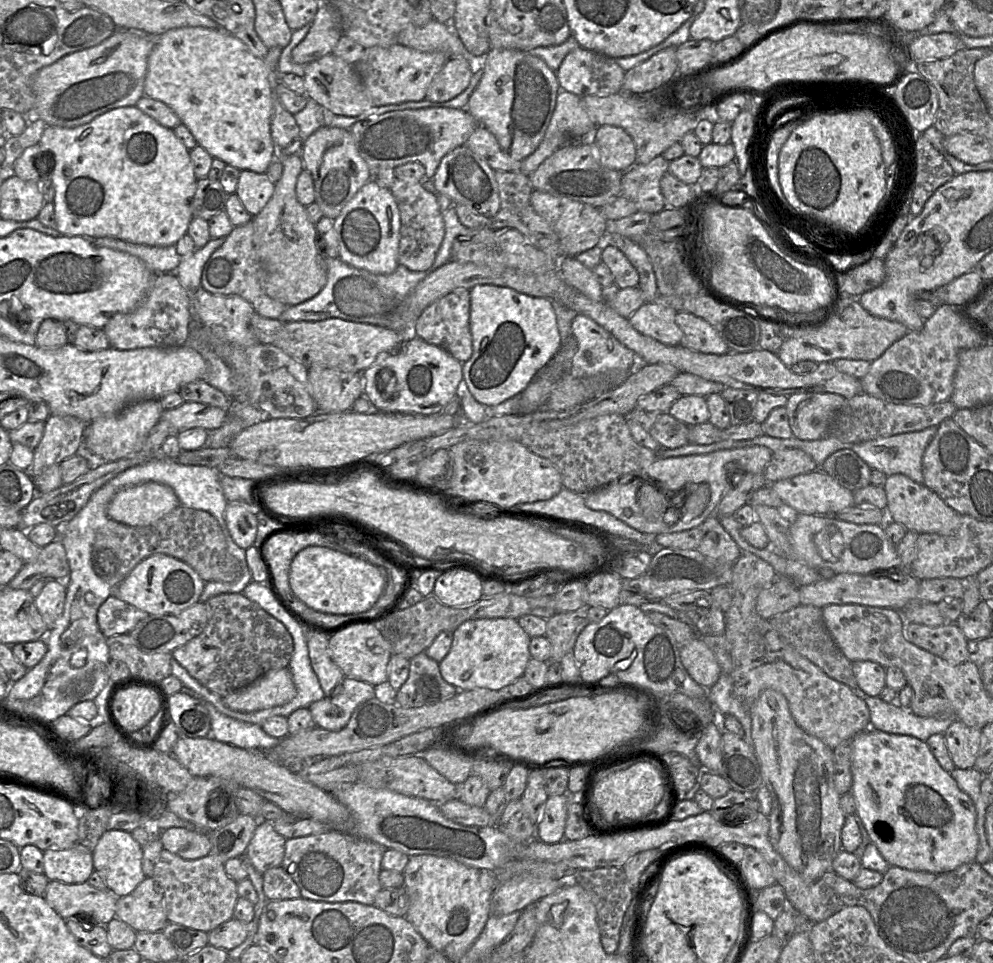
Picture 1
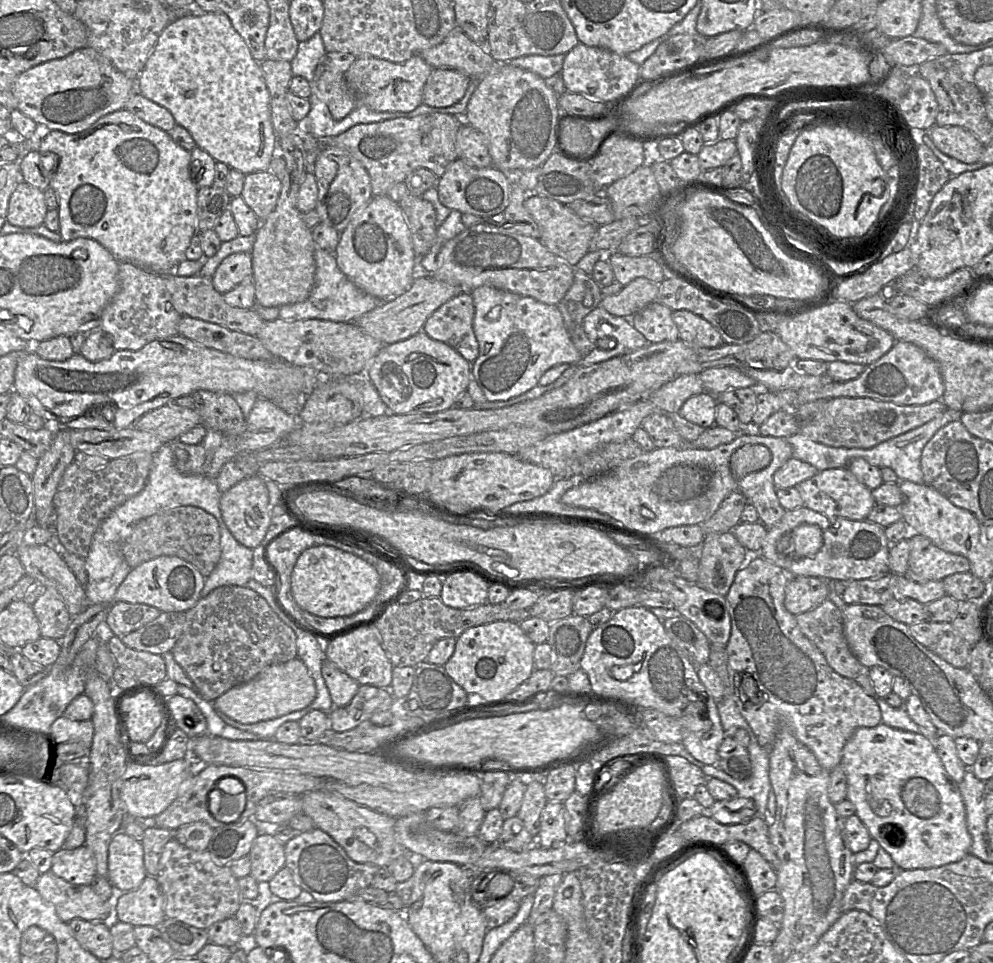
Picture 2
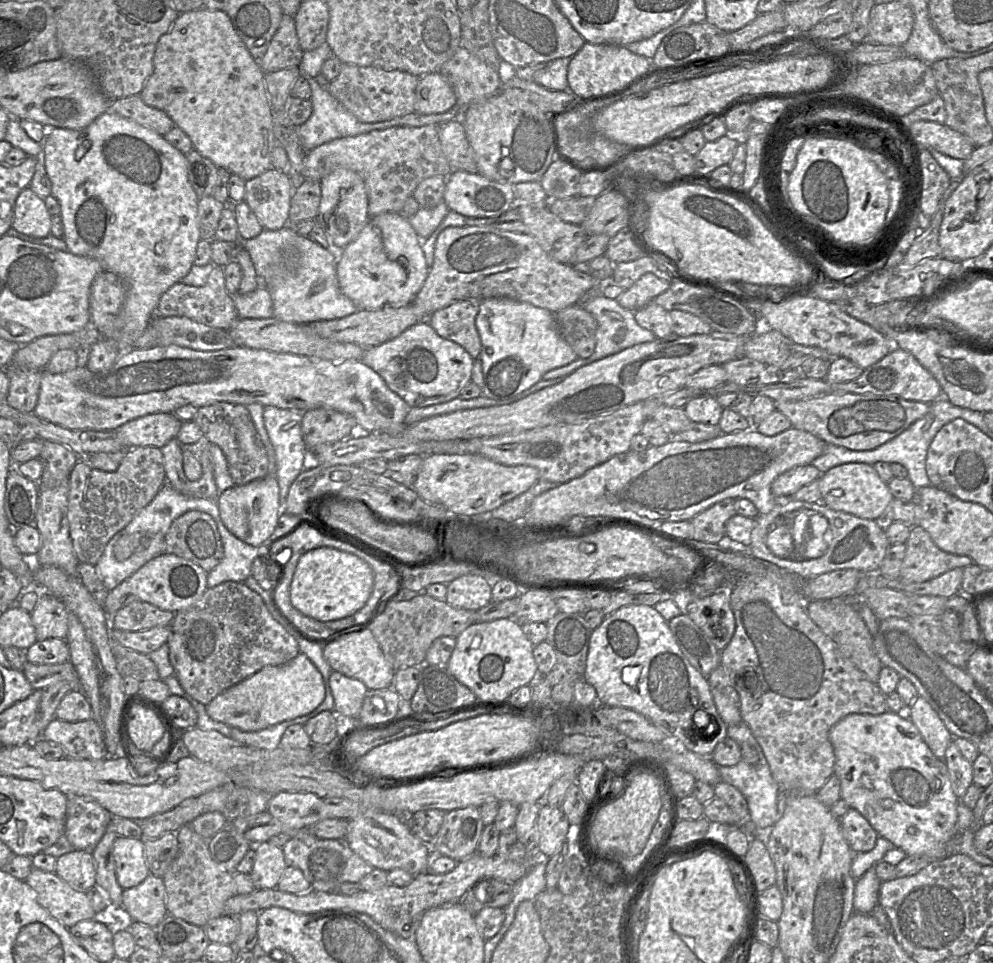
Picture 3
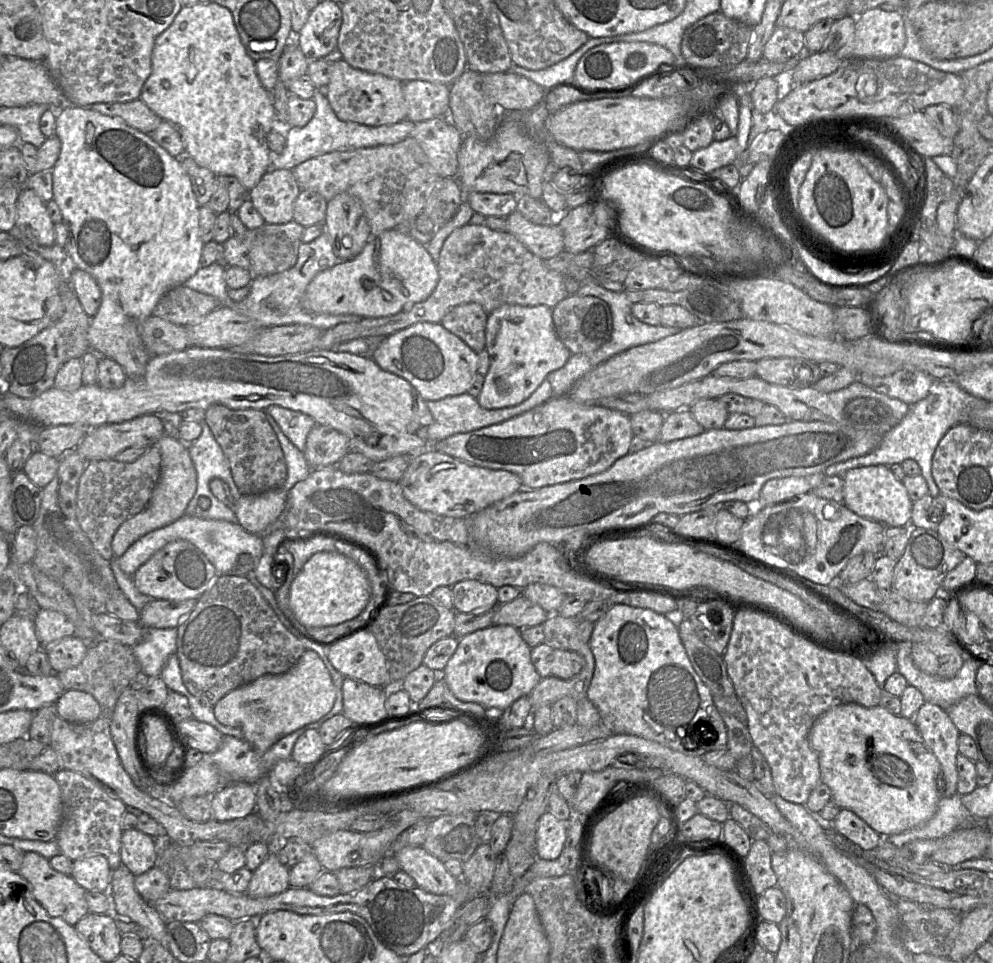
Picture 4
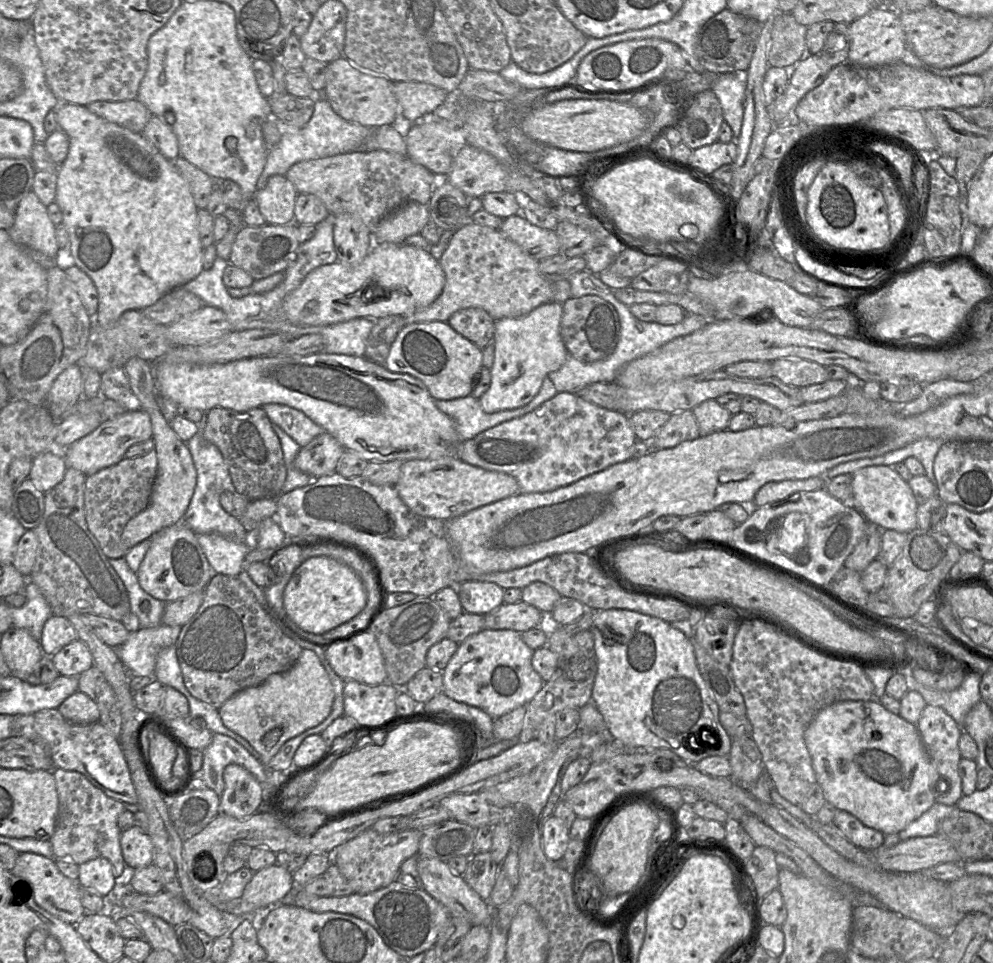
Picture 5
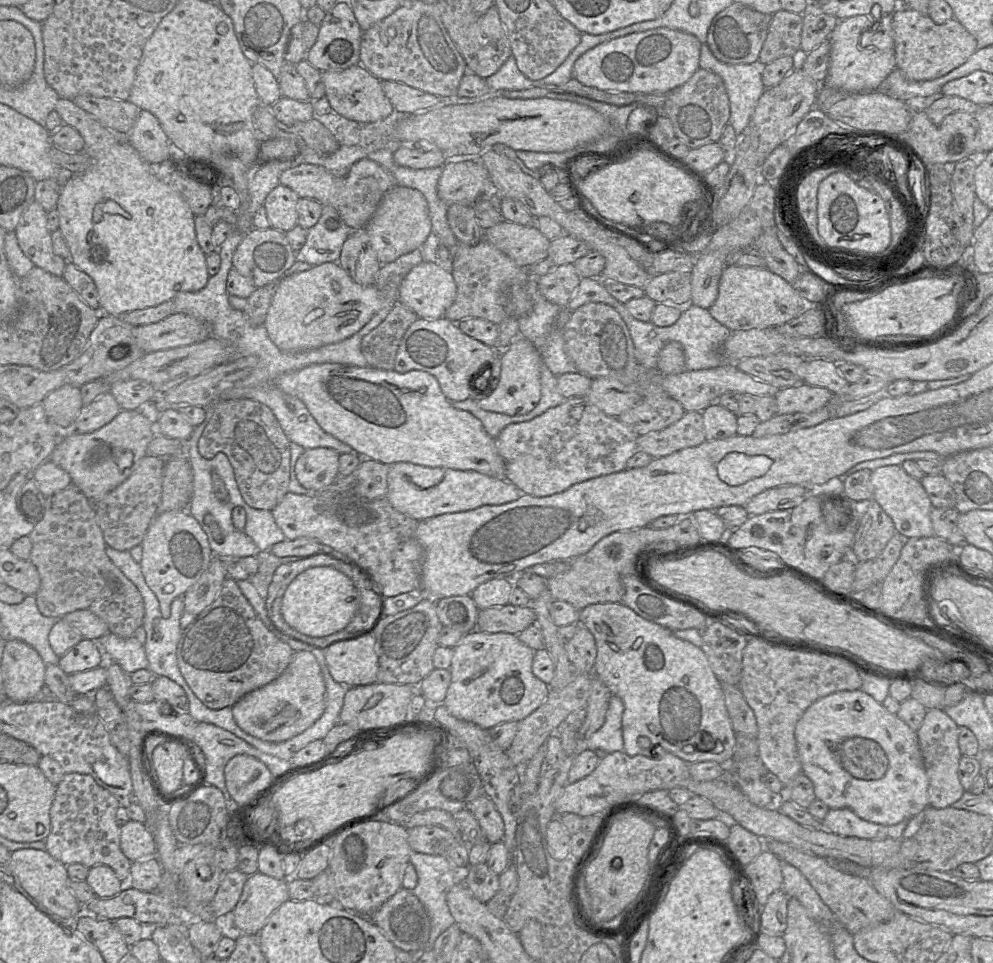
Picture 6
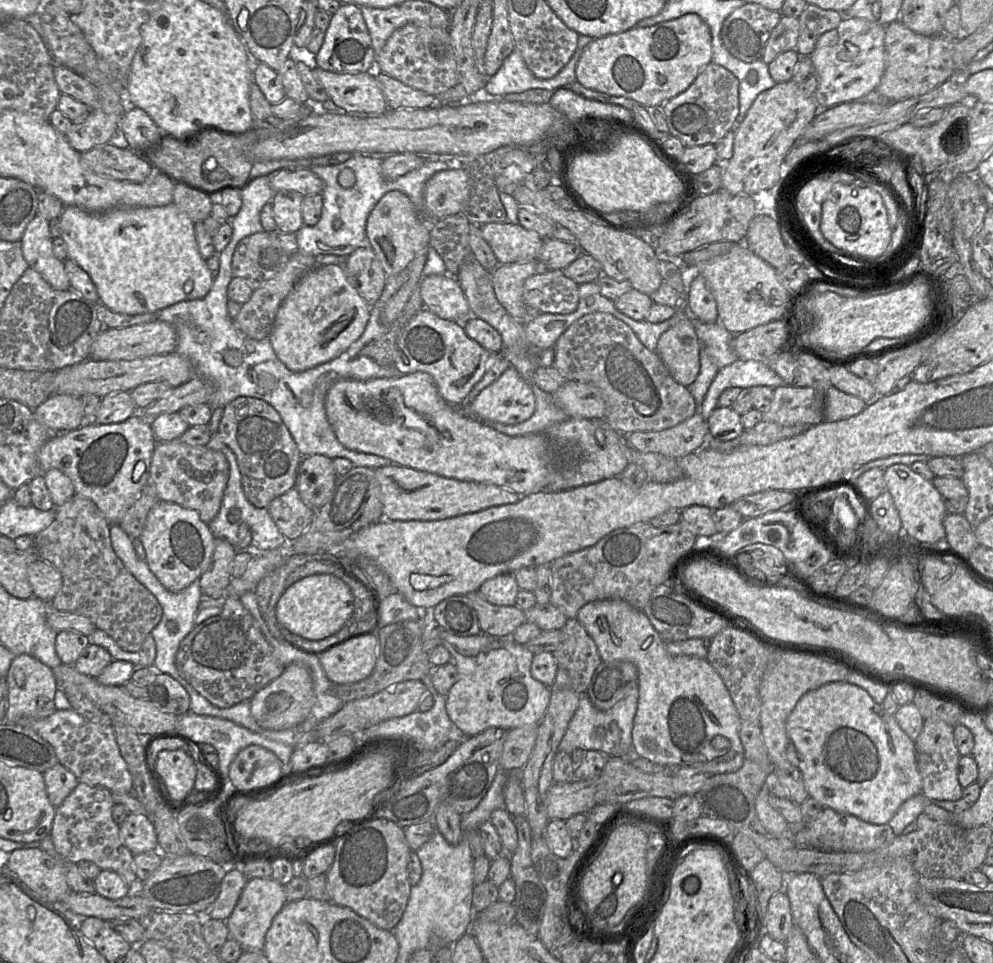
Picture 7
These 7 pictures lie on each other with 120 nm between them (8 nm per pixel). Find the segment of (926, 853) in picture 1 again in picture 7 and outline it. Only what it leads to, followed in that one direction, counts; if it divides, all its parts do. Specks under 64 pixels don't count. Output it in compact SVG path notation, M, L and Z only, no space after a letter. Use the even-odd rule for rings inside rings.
M846 681L830 682L805 693L786 721L789 762L797 767L809 797L824 807L852 814L872 824L887 824L909 798L922 793L915 742L901 729L894 715L886 712L869 693Z

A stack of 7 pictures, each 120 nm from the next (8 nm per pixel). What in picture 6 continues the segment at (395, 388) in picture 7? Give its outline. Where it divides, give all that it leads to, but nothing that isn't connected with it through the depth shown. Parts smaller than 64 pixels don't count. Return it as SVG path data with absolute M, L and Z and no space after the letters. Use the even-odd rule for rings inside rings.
M323 363L281 374L274 380L274 384L281 391L299 398L318 425L326 433L350 446L353 453L361 457L361 461L372 459L386 465L409 462L426 467L476 471L505 479L506 464L497 450L495 439L474 415L454 408L443 394L437 379L428 372L412 370L398 373L394 369Z

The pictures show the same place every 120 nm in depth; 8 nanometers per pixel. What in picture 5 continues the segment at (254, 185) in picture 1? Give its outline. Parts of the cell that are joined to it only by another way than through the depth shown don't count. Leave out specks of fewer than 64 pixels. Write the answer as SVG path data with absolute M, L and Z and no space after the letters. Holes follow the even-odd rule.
M286 175L269 177L266 185L254 196L267 224L294 223L294 207L298 192Z

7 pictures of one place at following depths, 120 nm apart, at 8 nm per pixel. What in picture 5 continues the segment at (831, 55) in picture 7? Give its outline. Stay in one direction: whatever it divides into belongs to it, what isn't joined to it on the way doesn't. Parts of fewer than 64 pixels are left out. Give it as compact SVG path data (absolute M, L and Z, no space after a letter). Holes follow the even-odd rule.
M878 7L849 24L848 63L853 66L882 66L901 61L906 50L905 34L894 9Z

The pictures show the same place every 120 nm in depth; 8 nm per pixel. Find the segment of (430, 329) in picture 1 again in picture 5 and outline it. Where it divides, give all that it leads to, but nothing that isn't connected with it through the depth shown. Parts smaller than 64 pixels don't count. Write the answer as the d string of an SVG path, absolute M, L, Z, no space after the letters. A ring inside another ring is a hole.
M481 308L459 310L447 321L456 332L482 350L493 341L495 322L496 320Z

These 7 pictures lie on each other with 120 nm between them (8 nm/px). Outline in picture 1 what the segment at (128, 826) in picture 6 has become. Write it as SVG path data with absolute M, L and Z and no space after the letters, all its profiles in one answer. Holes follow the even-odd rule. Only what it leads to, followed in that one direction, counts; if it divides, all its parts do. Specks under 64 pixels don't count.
M119 830L105 831L91 844L94 870L104 879L110 892L116 897L130 894L146 878L142 870L143 847L129 832Z

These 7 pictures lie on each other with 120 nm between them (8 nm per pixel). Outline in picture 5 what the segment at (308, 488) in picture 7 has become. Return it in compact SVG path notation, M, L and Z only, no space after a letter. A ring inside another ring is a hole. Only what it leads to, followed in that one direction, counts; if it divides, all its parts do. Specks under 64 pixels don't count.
M324 432L300 449L294 465L313 477L325 476L336 471L345 450L335 437Z

